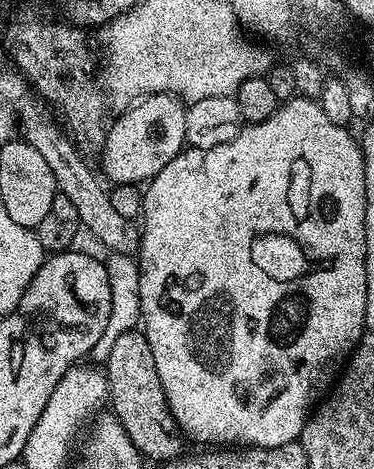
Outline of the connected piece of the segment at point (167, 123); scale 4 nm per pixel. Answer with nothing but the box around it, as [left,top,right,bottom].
[99,94,186,184]

